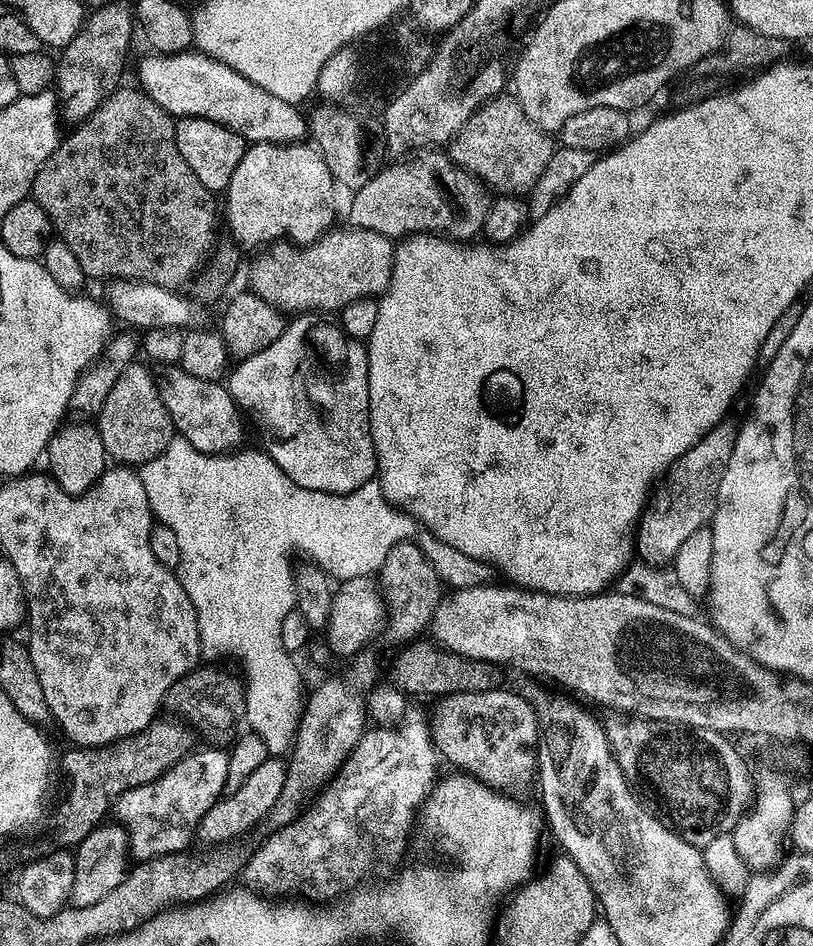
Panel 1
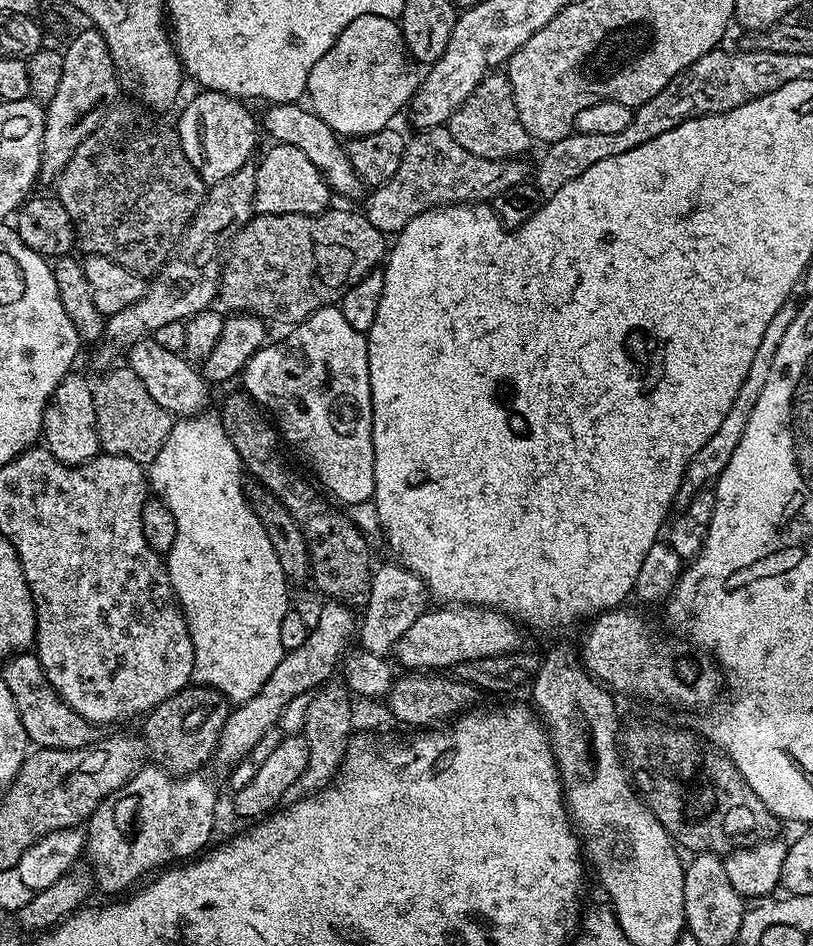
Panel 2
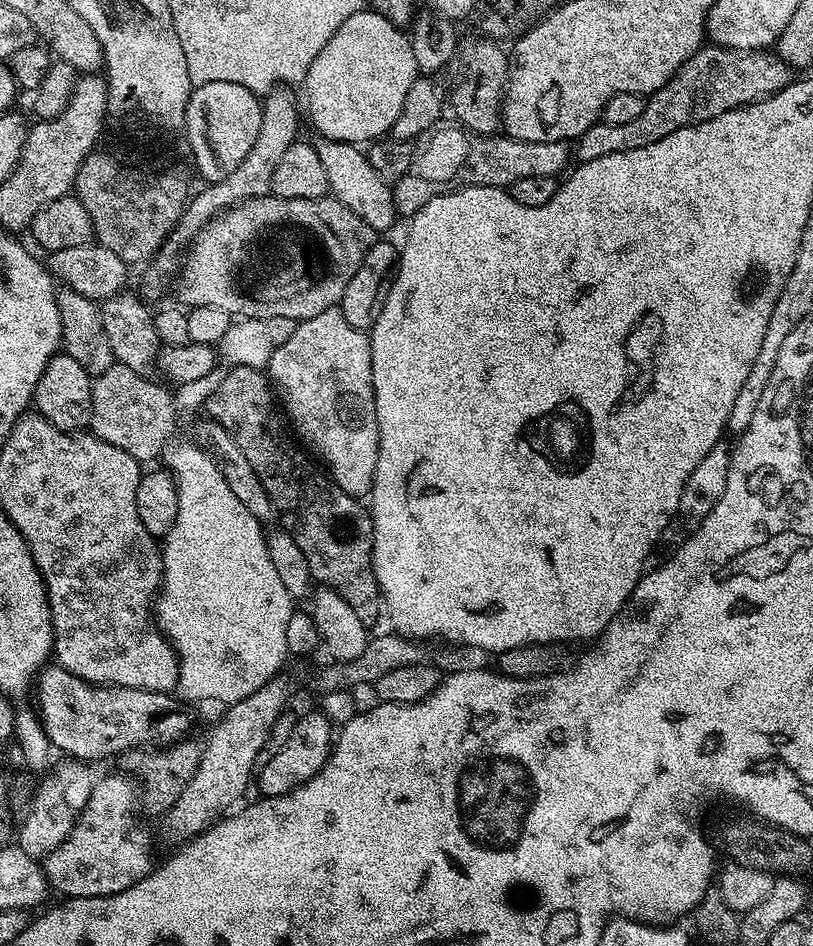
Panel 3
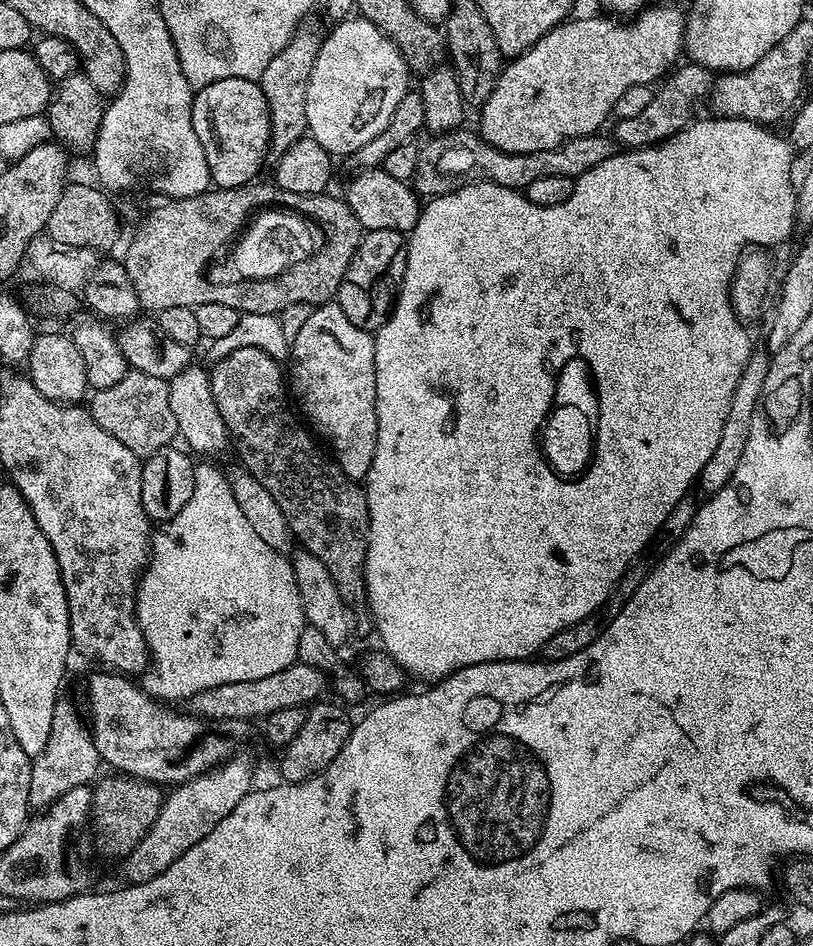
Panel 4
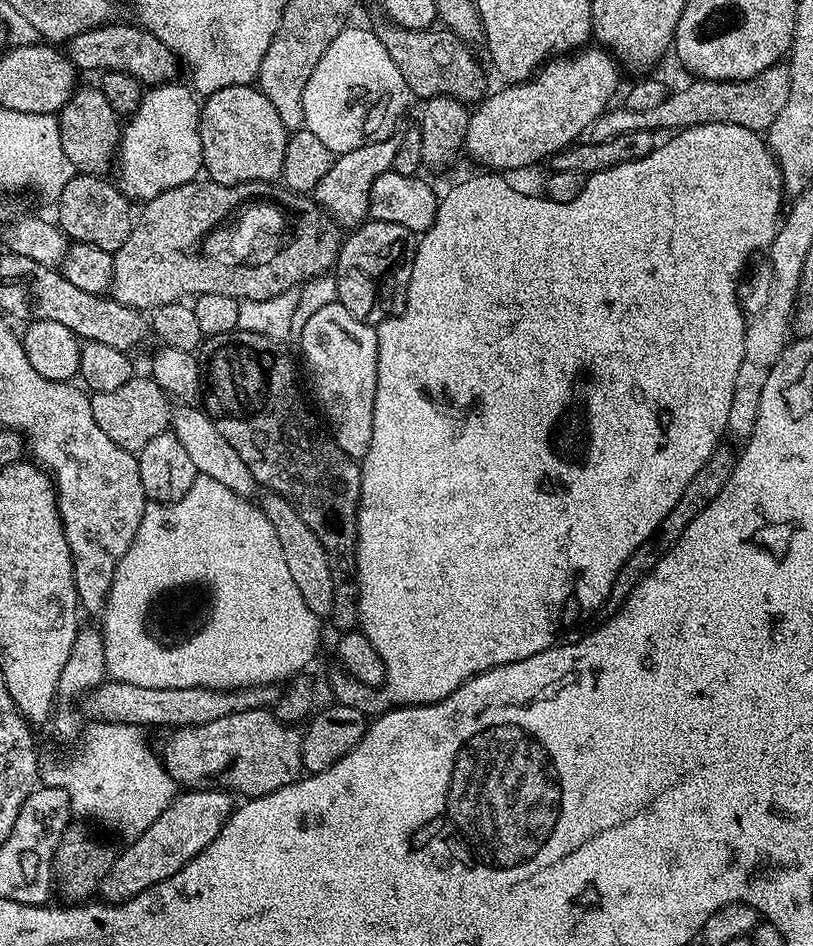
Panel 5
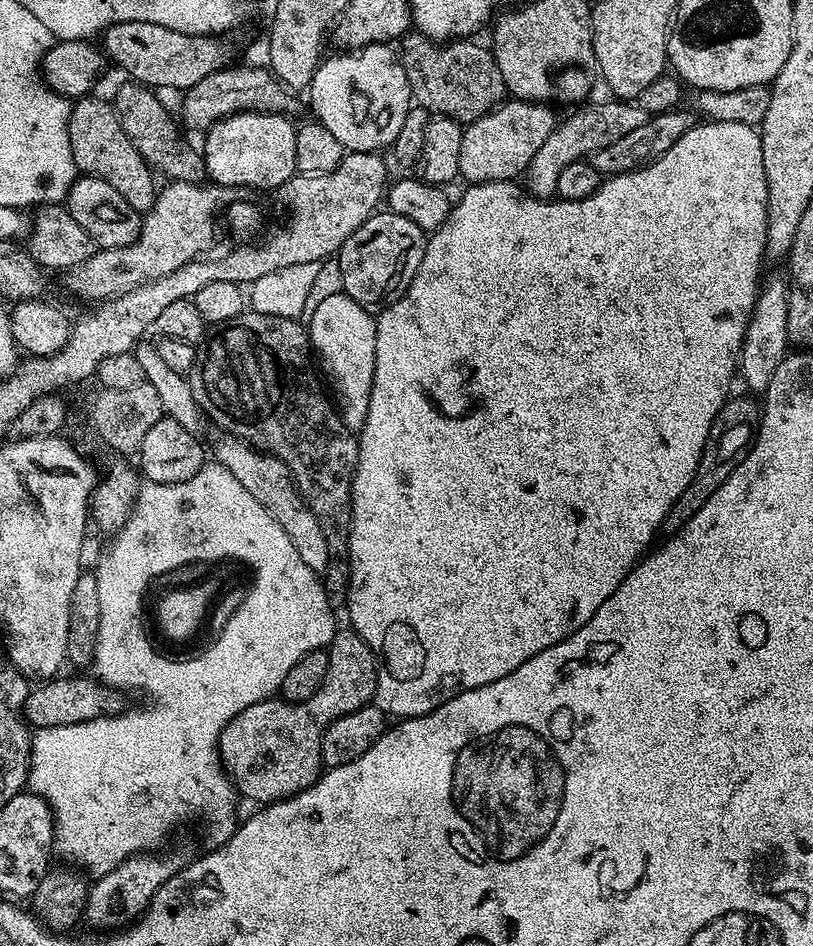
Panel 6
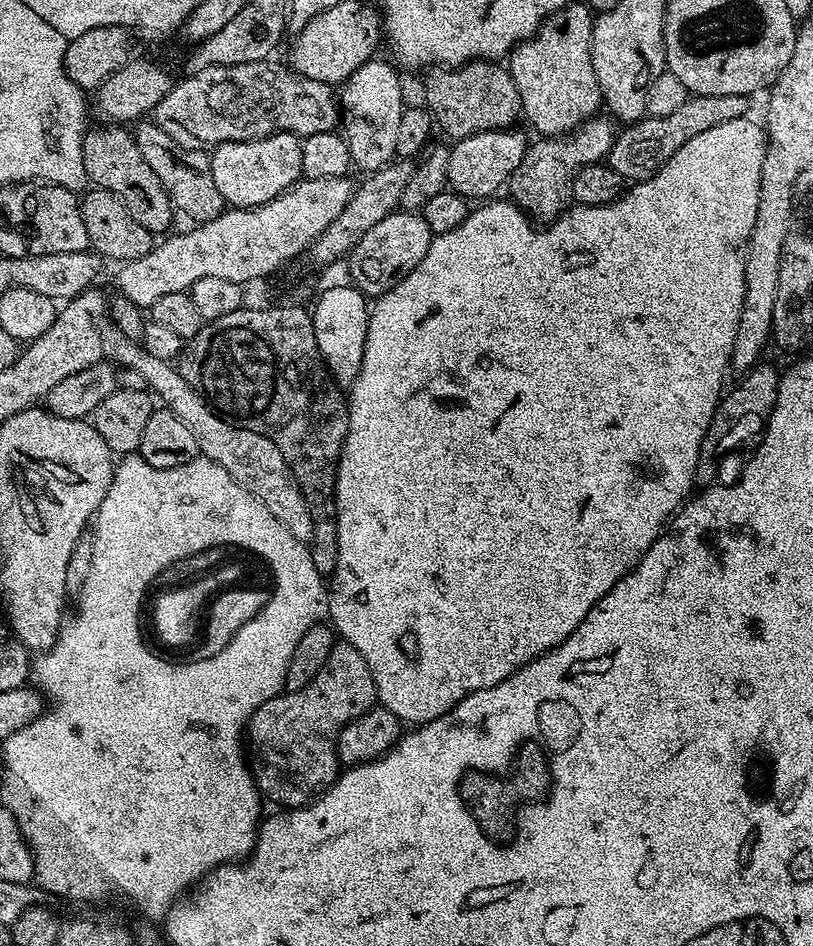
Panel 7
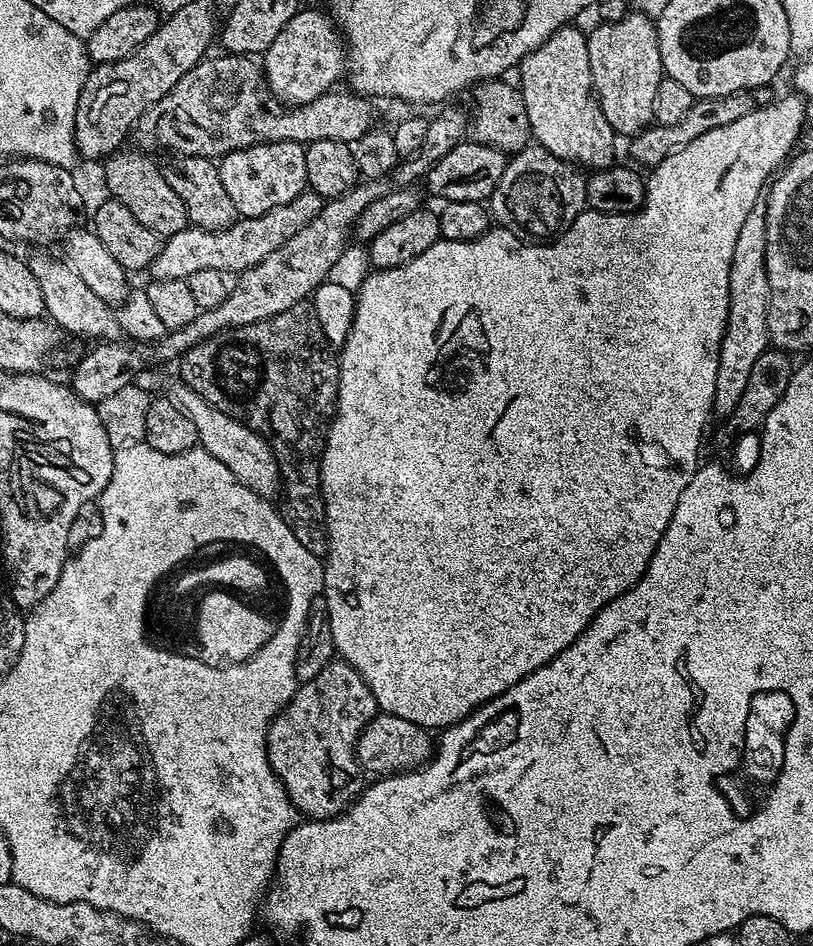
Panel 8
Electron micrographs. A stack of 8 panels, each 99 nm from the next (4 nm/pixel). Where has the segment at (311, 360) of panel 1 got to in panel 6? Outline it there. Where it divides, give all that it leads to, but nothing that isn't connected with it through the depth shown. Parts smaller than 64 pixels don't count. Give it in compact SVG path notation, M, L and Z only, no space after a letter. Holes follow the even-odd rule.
M340 290L318 300L315 301L316 309L315 304L311 309L312 317L310 312L306 320L308 342L318 361L319 371L321 373L324 371L328 375L327 387L342 422L349 430L358 430L366 422L366 410L370 406L370 390L374 382L376 365L374 354L377 317Z

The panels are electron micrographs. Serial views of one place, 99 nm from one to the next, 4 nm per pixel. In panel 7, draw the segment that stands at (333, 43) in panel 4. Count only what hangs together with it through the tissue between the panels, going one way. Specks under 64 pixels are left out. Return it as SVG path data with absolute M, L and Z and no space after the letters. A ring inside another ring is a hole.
M378 61L364 63L340 90L342 134L351 152L353 165L370 174L387 167L395 159L395 138L404 109L399 71L391 63Z

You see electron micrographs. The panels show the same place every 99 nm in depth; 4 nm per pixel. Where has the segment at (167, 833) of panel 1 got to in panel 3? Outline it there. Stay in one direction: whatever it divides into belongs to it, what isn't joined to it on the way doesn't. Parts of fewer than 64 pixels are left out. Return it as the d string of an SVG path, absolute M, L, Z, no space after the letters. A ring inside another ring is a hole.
M119 775L93 783L90 798L72 833L50 855L43 857L45 877L55 891L57 888L61 892L61 897L117 896L154 867L152 836L140 825L137 785L127 775Z

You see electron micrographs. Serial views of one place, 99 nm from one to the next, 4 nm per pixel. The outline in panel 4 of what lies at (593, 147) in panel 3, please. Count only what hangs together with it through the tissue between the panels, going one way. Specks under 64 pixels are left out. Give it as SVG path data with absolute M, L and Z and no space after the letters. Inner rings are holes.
M688 62L685 65L685 68L677 67L653 91L650 102L647 104L646 110L642 110L642 114L637 114L635 118L617 119L615 121L616 132L614 131L614 139L617 145L633 149L658 144L662 140L668 140L673 134L687 128L692 123L694 117L697 115L696 107L703 100L705 103L709 99L714 83L714 76L709 69L702 67L701 64Z

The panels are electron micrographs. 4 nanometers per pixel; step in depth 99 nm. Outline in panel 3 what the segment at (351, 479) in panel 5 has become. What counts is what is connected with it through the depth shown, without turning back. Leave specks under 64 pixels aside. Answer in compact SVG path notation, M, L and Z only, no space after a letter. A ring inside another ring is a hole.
M259 367L256 368L236 368L233 372L225 371L218 390L206 401L207 415L217 420L230 434L230 438L234 438L238 446L242 446L242 454L246 454L246 462L250 462L250 466L254 466L254 474L262 478L262 486L268 497L272 499L273 509L284 519L283 527L292 534L299 549L305 554L313 581L317 585L336 591L354 609L354 614L358 614L358 619L368 629L375 629L380 616L382 620L382 597L378 578L372 569L371 511L365 505L363 508L360 505L363 503L357 497L346 494L346 490L337 486L331 476L317 467L313 457L291 435L288 437L284 433L285 421L274 403L274 389L267 375Z

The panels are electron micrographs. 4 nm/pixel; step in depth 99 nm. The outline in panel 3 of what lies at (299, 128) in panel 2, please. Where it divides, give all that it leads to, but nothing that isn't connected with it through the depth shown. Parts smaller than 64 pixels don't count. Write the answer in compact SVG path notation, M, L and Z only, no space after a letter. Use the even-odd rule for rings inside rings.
M325 138L317 141L314 147L323 168L326 169L329 193L335 200L342 202L342 206L354 210L354 214L358 214L358 218L362 218L362 222L366 222L366 226L370 226L373 233L384 234L384 231L398 220L392 198L393 185L386 183L382 174L378 174L374 166L370 166L367 155L355 143Z

